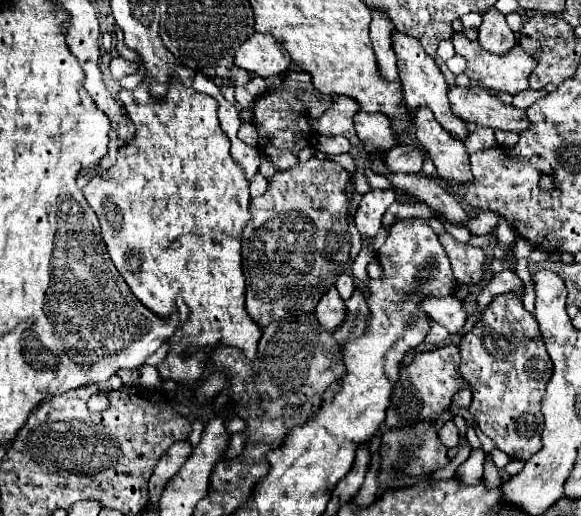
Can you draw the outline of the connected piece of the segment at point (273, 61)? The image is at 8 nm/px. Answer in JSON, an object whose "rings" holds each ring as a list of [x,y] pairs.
{"rings":[[[254,32],[242,46],[236,48],[234,62],[238,68],[248,70],[260,78],[284,74],[290,66],[288,52],[272,38],[272,34]]]}

